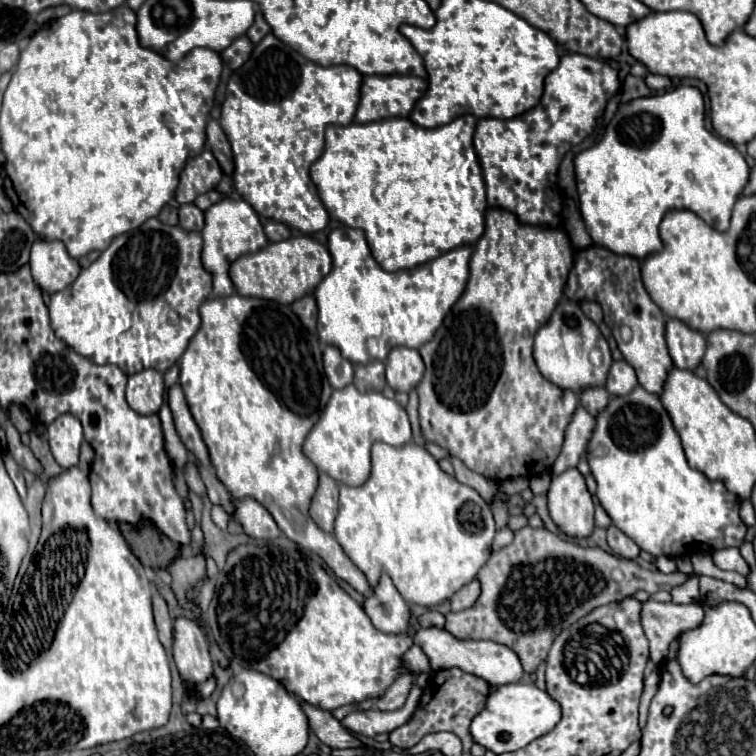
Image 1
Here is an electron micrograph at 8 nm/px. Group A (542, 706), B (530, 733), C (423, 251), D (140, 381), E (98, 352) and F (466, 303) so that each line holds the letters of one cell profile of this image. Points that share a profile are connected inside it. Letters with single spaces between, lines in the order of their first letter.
A B
C
D
E
F

